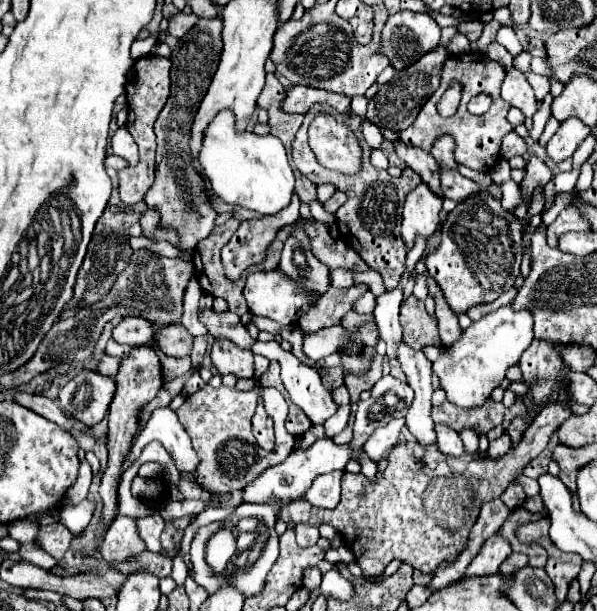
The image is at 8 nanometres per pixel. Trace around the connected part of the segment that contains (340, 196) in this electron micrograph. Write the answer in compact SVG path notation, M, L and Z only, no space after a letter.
M334 191L334 195L324 203L324 209L326 209L328 213L336 213L338 207L340 207L344 201L346 201L346 195L344 195L342 191Z

